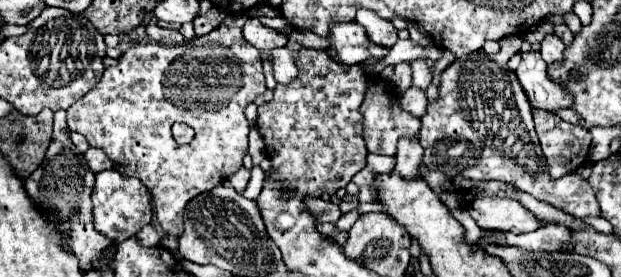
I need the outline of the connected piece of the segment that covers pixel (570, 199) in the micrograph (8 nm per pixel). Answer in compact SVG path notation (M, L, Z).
M508 36L500 40L498 54L486 54L484 50L474 52L472 56L462 56L448 66L440 78L440 98L436 104L428 104L426 114L422 116L420 144L424 148L424 164L430 170L440 170L448 178L464 176L470 180L502 180L516 186L522 192L532 194L534 198L548 202L574 218L600 218L600 206L594 196L592 186L578 172L568 172L562 178L552 178L542 148L538 146L538 136L532 122L532 108L524 90L520 88L516 74L508 70L508 60L522 46L522 36Z

